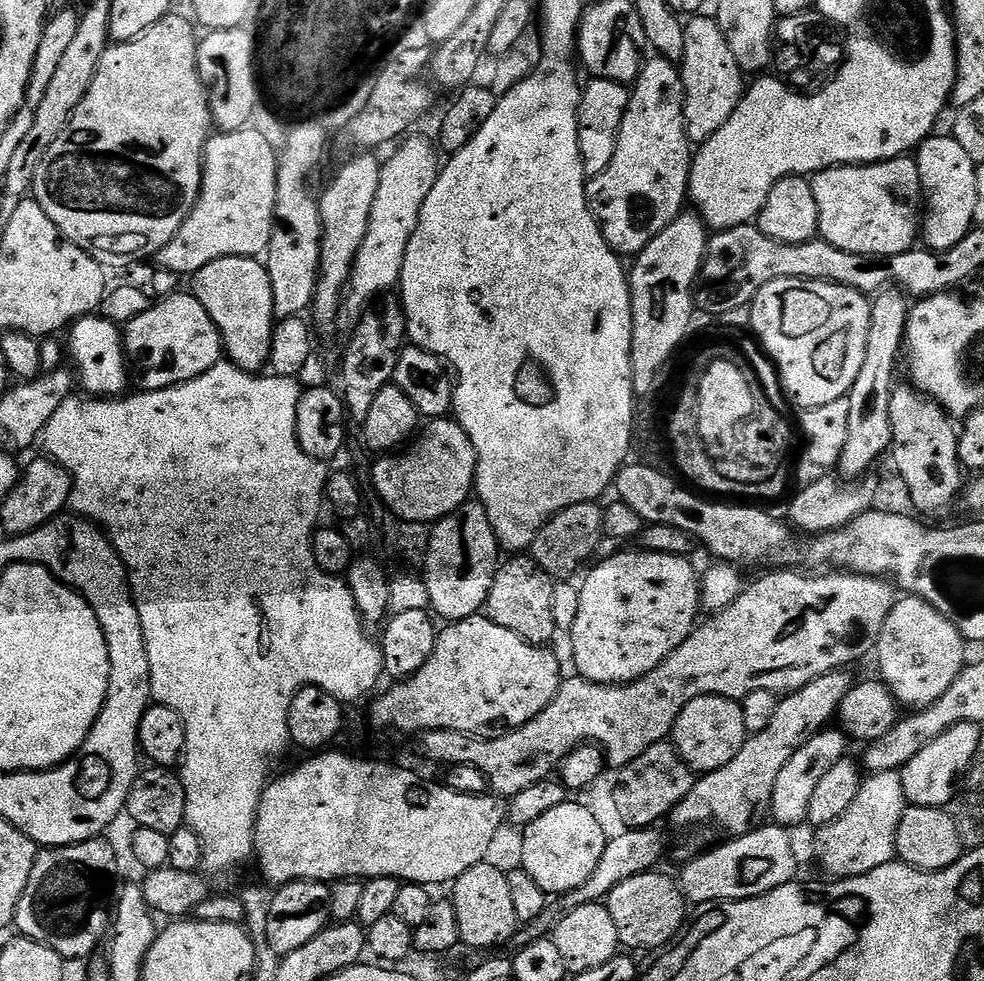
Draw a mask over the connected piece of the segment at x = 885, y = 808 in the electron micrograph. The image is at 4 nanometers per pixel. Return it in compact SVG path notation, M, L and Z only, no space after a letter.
M887 772L877 776L869 775L861 783L858 798L850 805L850 810L838 818L838 822L830 822L825 828L819 829L816 835L816 856L820 864L829 872L829 877L843 878L846 876L861 876L870 870L878 870L878 866L893 863L896 856L896 835L898 822L902 822L902 814L906 807L902 778L900 772Z

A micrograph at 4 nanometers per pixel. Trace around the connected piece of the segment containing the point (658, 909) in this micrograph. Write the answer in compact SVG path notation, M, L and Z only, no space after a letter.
M660 871L634 874L634 878L626 878L626 882L618 882L618 886L610 890L606 903L610 910L610 918L614 918L618 938L625 949L663 949L671 945L685 927L684 915L687 914L689 905L684 899L684 893L673 877L671 880L666 873Z

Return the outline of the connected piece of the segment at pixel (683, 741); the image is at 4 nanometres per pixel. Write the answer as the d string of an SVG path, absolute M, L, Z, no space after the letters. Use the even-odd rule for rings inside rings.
M721 696L694 698L694 702L690 702L690 706L682 710L682 714L678 714L678 722L674 722L670 737L677 754L696 774L717 772L719 768L726 766L726 762L733 760L743 750L745 739L740 701Z

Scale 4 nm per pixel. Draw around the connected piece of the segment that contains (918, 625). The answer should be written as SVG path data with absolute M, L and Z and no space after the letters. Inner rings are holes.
M905 595L892 605L886 626L882 626L882 634L874 649L876 664L880 667L879 679L891 690L897 705L904 707L905 704L908 710L929 708L938 702L938 698L942 698L942 694L946 694L946 690L950 690L950 686L954 686L954 678L964 671L964 647L966 641L962 633L933 604L928 604L918 596Z

